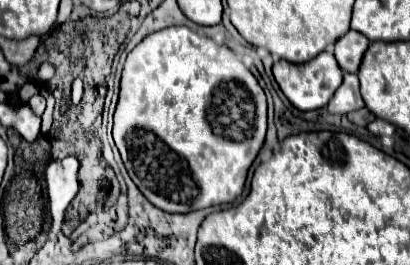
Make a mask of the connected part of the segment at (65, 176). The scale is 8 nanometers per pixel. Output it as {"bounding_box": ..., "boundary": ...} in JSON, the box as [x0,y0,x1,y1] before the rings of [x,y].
{"bounding_box":[45,157,79,237],"boundary":[[[67,157],[63,161],[50,161],[45,169],[47,195],[49,195],[49,211],[51,211],[51,237],[61,233],[61,223],[65,209],[73,201],[79,189],[77,181],[79,161],[75,157]]]}

